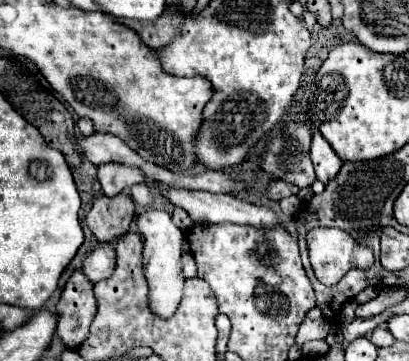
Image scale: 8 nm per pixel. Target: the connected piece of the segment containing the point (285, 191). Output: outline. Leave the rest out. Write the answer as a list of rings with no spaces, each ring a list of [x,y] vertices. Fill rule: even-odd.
[[[271,181],[269,187],[267,187],[267,197],[271,201],[281,201],[283,197],[289,197],[291,195],[291,183],[285,183],[285,181]]]

